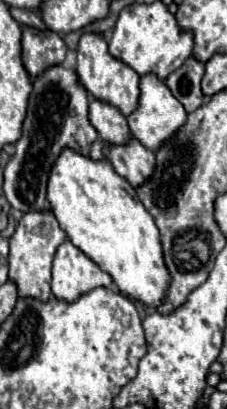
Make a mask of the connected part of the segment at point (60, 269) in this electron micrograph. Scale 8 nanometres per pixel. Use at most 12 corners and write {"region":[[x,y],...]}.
{"region":[[70,240],[52,264],[52,294],[74,302],[112,278]]}

